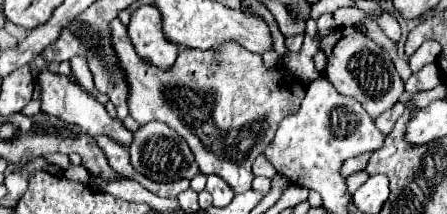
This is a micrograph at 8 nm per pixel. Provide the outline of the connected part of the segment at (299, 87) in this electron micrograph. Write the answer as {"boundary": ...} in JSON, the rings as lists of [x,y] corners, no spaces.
{"boundary":[[[119,18],[111,20],[111,46],[127,78],[129,114],[139,124],[145,124],[151,120],[165,122],[187,140],[203,174],[221,176],[235,194],[243,194],[251,190],[251,182],[253,182],[251,166],[255,158],[263,152],[267,142],[275,136],[279,122],[287,114],[293,114],[295,110],[299,110],[299,104],[305,94],[305,84],[297,80],[295,76],[291,76],[285,68],[277,68],[277,70],[265,68],[261,54],[253,54],[235,42],[225,42],[223,46],[207,52],[183,48],[171,70],[159,70],[147,64],[145,60],[141,60],[135,50],[123,50],[133,46],[127,36],[127,28],[119,22]]]}

